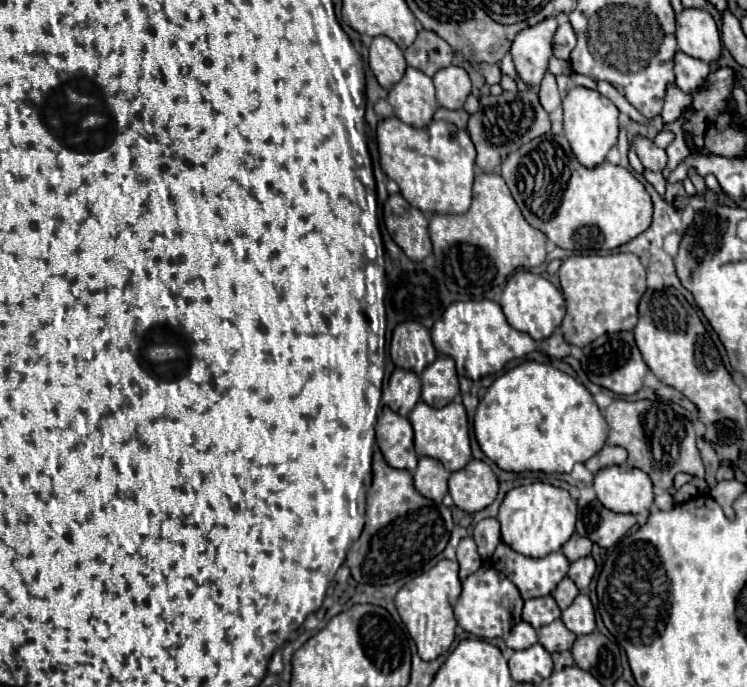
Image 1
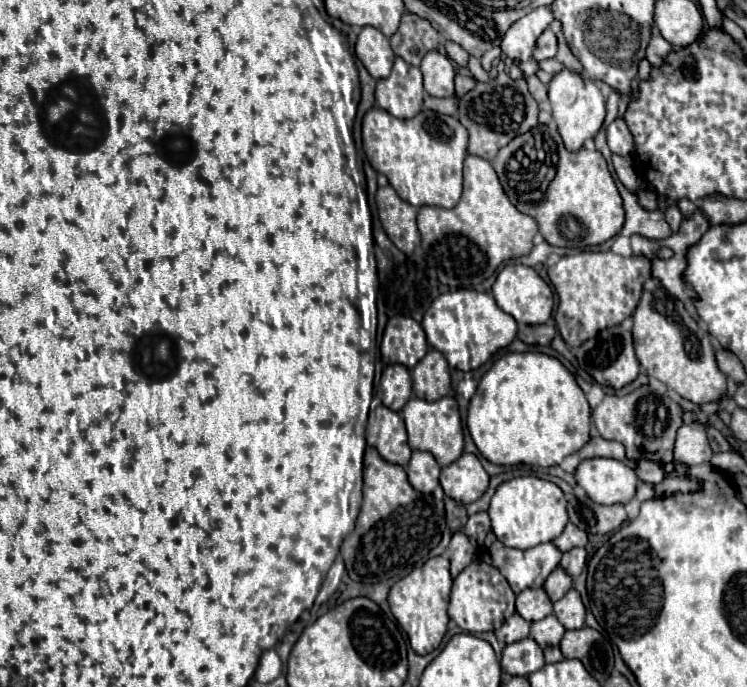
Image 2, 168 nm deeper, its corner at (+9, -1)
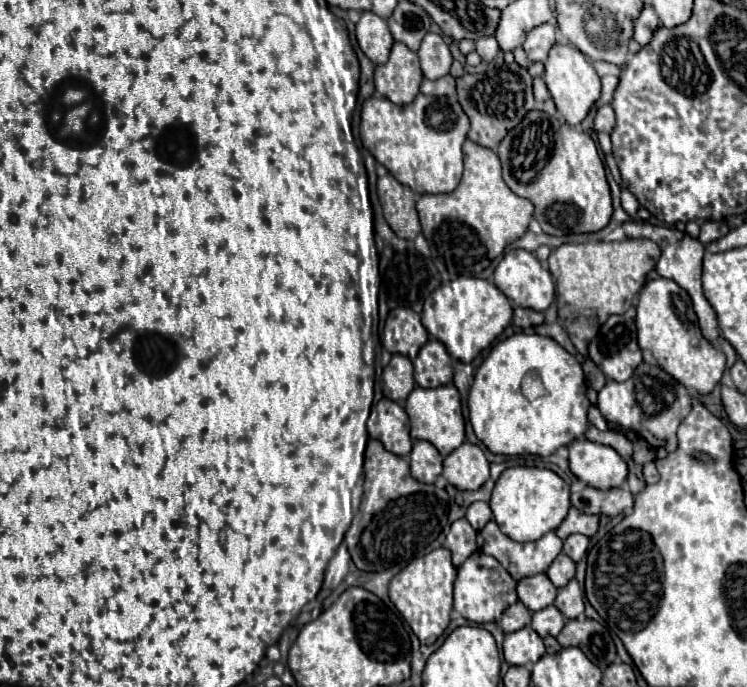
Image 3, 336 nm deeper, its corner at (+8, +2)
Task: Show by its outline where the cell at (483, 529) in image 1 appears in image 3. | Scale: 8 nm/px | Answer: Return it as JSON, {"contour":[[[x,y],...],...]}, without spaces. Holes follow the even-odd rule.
{"contour":[[[473,502],[473,504],[467,508],[465,518],[471,522],[471,526],[473,526],[475,530],[481,530],[481,528],[493,518],[493,514],[491,514],[491,508],[489,508],[487,502]]]}

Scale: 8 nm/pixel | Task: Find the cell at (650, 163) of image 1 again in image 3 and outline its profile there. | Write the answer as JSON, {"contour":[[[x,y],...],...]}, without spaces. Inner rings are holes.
{"contour":[[[603,104],[601,108],[597,108],[595,112],[595,126],[597,126],[597,132],[611,132],[613,126],[615,126],[615,114],[613,114],[613,108],[609,104]]]}

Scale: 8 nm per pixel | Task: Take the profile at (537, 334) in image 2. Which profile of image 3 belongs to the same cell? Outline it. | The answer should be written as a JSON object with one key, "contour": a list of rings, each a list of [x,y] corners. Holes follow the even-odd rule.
{"contour":[[[515,308],[513,312],[513,324],[521,326],[521,328],[531,328],[537,324],[543,324],[543,314],[537,310],[529,310],[529,308]]]}

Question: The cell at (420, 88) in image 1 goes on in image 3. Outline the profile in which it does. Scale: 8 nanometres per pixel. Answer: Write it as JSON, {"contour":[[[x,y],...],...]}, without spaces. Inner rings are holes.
{"contour":[[[395,42],[385,64],[375,68],[375,88],[393,104],[409,104],[419,94],[421,84],[419,58],[403,42]]]}

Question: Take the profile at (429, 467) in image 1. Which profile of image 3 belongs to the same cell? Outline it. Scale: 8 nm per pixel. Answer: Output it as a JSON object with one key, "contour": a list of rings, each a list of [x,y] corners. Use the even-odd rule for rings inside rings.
{"contour":[[[415,440],[413,450],[409,454],[409,462],[411,462],[413,478],[417,478],[419,482],[425,482],[425,484],[433,484],[437,480],[437,476],[441,474],[443,456],[431,442]]]}

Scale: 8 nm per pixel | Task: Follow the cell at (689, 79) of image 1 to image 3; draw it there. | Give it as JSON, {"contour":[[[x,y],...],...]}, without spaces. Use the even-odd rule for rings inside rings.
{"contour":[[[645,2],[645,6],[641,8],[641,14],[637,16],[637,22],[633,24],[633,38],[635,38],[641,46],[649,44],[655,28],[657,28],[657,24],[659,24],[659,18],[657,18],[653,6],[651,6],[649,2]]]}

